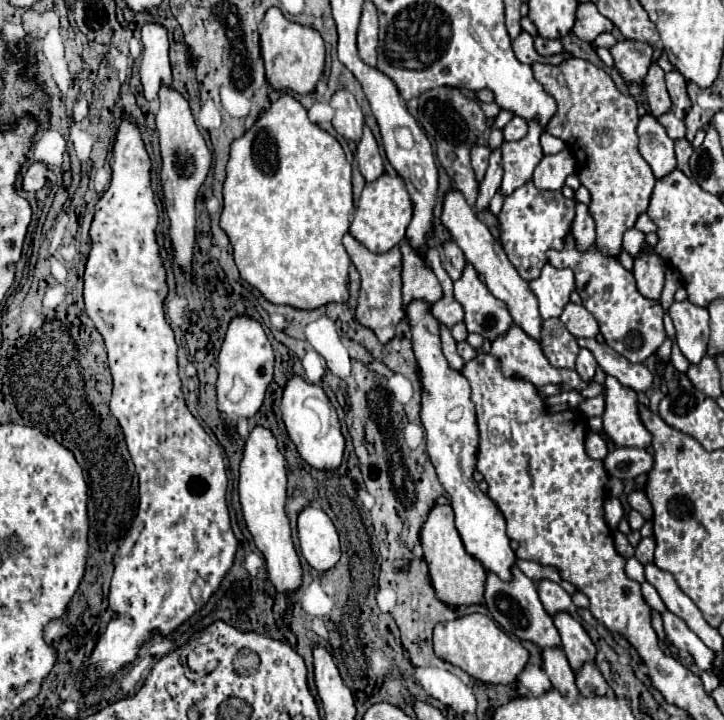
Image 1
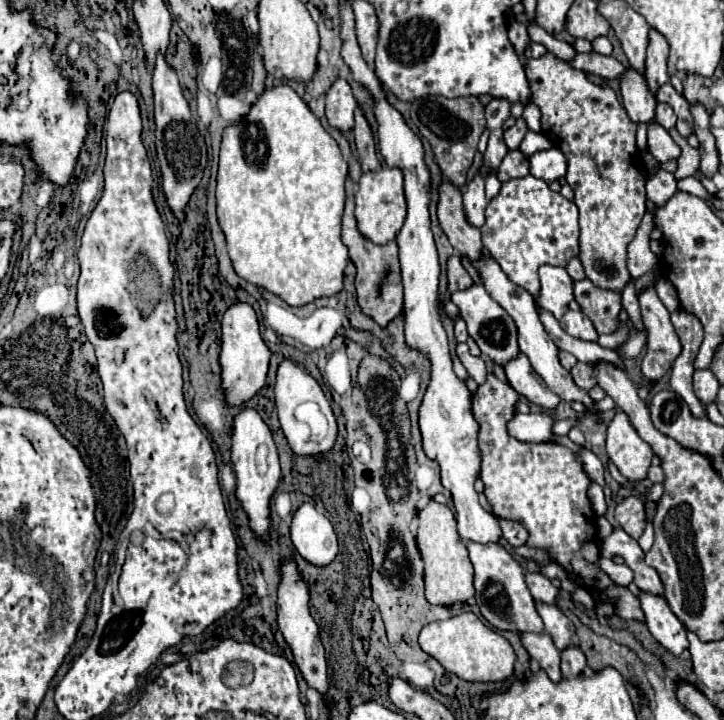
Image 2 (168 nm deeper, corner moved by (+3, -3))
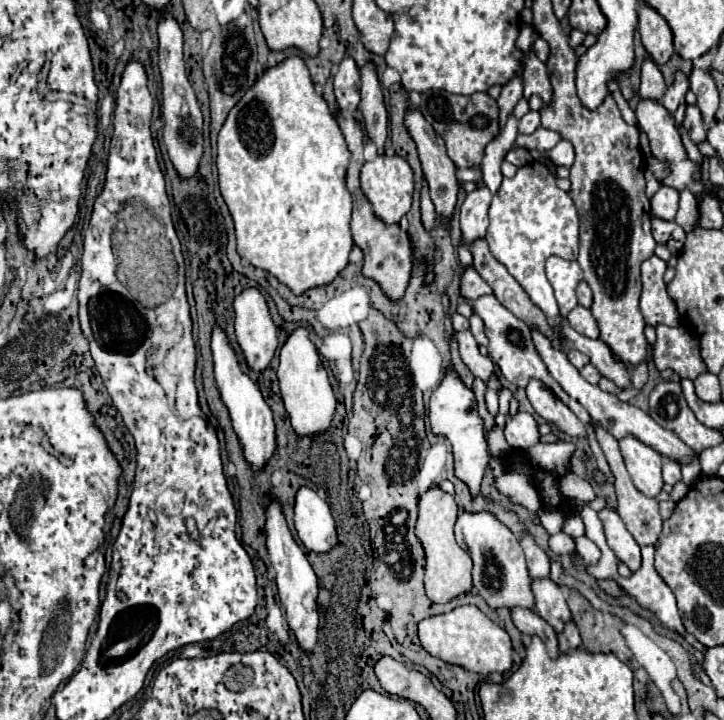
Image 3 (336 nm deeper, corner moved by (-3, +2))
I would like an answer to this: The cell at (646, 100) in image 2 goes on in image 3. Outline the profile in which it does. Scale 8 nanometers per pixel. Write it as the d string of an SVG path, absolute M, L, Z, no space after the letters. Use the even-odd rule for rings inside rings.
M640 100L640 102L638 102L638 108L636 108L636 116L638 116L640 128L642 128L642 130L648 134L648 138L650 138L652 156L654 156L656 160L666 162L666 164L670 166L670 174L668 174L666 178L662 178L660 184L662 184L662 186L670 186L670 188L674 188L674 190L678 190L678 192L682 192L684 188L688 188L694 196L704 194L704 192L706 192L704 180L702 180L702 178L698 178L698 180L694 178L694 174L700 174L702 168L688 158L686 148L684 148L684 144L682 144L682 140L680 140L680 134L678 134L678 130L676 130L676 124L674 124L674 116L672 116L660 102L654 102L654 100Z

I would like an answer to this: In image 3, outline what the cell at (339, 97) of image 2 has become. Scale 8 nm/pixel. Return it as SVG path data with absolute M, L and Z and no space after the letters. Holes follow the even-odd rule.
M346 56L338 64L338 72L334 76L334 94L338 108L344 112L354 112L360 102L360 68L354 58Z

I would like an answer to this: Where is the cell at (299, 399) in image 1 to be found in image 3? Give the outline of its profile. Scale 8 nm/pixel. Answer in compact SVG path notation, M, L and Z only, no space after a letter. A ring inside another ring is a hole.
M296 328L280 350L280 366L278 366L278 382L284 406L290 414L292 428L298 434L314 434L320 430L328 430L334 410L336 398L328 380L328 372L322 366L322 360L316 352L314 342L310 340L308 328Z

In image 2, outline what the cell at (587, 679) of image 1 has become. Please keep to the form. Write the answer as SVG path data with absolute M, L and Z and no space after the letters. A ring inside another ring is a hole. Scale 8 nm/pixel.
M570 647L562 651L562 675L566 679L576 679L586 671L586 657L578 647Z

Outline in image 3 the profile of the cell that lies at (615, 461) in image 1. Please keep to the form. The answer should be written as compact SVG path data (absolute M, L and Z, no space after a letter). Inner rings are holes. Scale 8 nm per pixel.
M666 460L666 462L664 462L664 466L662 466L662 476L664 476L664 482L666 482L666 484L674 486L676 482L680 482L680 480L682 480L680 466L678 466L676 462L670 462L670 460Z

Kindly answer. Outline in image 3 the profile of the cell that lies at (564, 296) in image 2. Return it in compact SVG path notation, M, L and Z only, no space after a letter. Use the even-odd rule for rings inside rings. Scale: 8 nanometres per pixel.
M550 256L546 260L546 276L554 288L554 296L560 308L560 314L566 318L572 308L576 308L576 286L582 280L582 270L576 260L562 260Z

